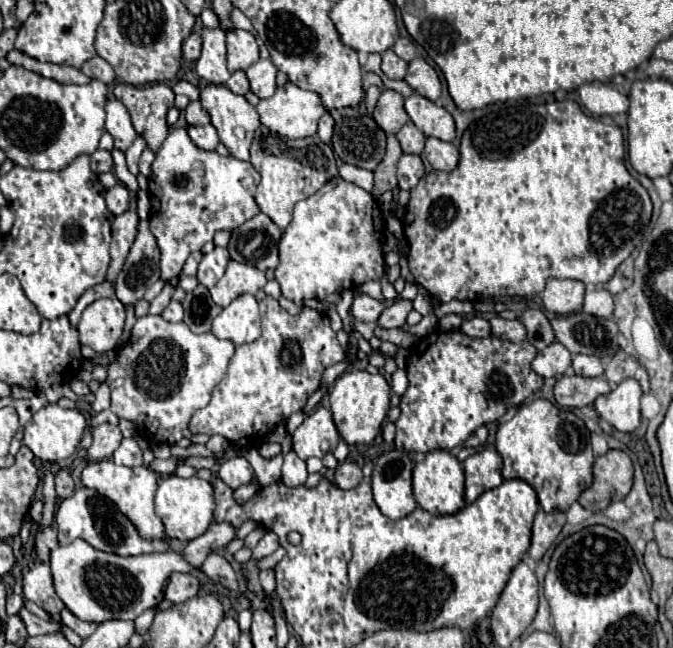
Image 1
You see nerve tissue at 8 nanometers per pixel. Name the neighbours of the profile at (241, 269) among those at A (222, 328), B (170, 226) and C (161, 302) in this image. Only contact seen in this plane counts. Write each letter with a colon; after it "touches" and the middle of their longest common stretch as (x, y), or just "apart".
A: touches (238, 296)
B: apart
C: apart

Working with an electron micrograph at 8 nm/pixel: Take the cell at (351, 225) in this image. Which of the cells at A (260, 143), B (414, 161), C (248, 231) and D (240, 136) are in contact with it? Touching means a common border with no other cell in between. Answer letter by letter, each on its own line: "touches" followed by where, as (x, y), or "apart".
A: touches (306, 198)
B: apart
C: touches (277, 250)
D: apart

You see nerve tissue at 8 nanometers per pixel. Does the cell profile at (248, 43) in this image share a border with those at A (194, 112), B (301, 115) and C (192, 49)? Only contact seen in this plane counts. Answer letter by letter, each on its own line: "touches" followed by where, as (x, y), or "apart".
A: apart
B: apart
C: apart

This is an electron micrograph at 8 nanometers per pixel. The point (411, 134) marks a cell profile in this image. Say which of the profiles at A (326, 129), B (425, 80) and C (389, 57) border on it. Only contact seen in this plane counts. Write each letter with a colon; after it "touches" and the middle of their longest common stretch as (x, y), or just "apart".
A: apart
B: apart
C: apart

